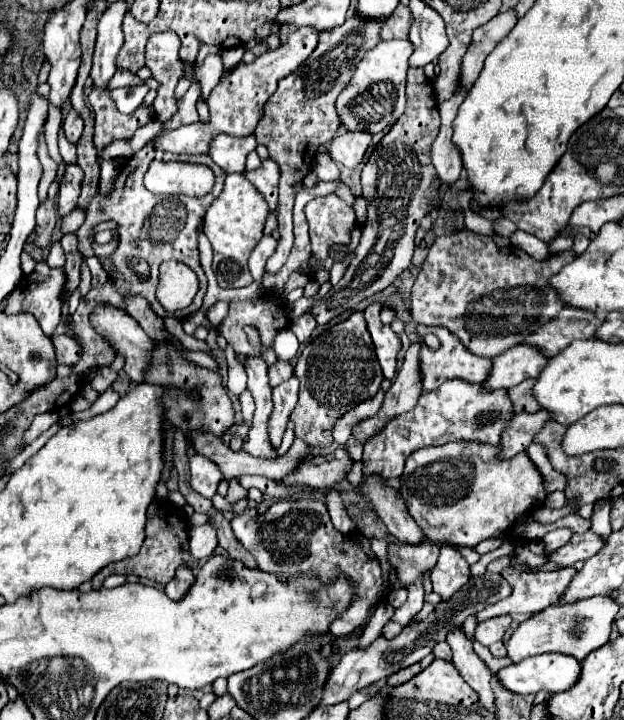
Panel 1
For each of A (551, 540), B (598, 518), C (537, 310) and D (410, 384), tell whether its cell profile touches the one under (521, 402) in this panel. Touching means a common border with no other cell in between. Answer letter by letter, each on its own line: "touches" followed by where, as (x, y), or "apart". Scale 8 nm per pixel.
A: apart
B: apart
C: apart
D: apart

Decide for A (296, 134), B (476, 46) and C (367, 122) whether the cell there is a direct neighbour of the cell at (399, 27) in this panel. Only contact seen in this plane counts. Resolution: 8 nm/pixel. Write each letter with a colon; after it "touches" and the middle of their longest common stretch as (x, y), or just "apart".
A: touches (382, 29)
B: apart
C: touches (395, 38)

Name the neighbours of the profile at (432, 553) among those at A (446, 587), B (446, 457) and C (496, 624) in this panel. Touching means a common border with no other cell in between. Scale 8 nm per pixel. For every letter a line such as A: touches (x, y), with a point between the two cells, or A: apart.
A: touches (437, 559)
B: touches (433, 541)
C: apart

